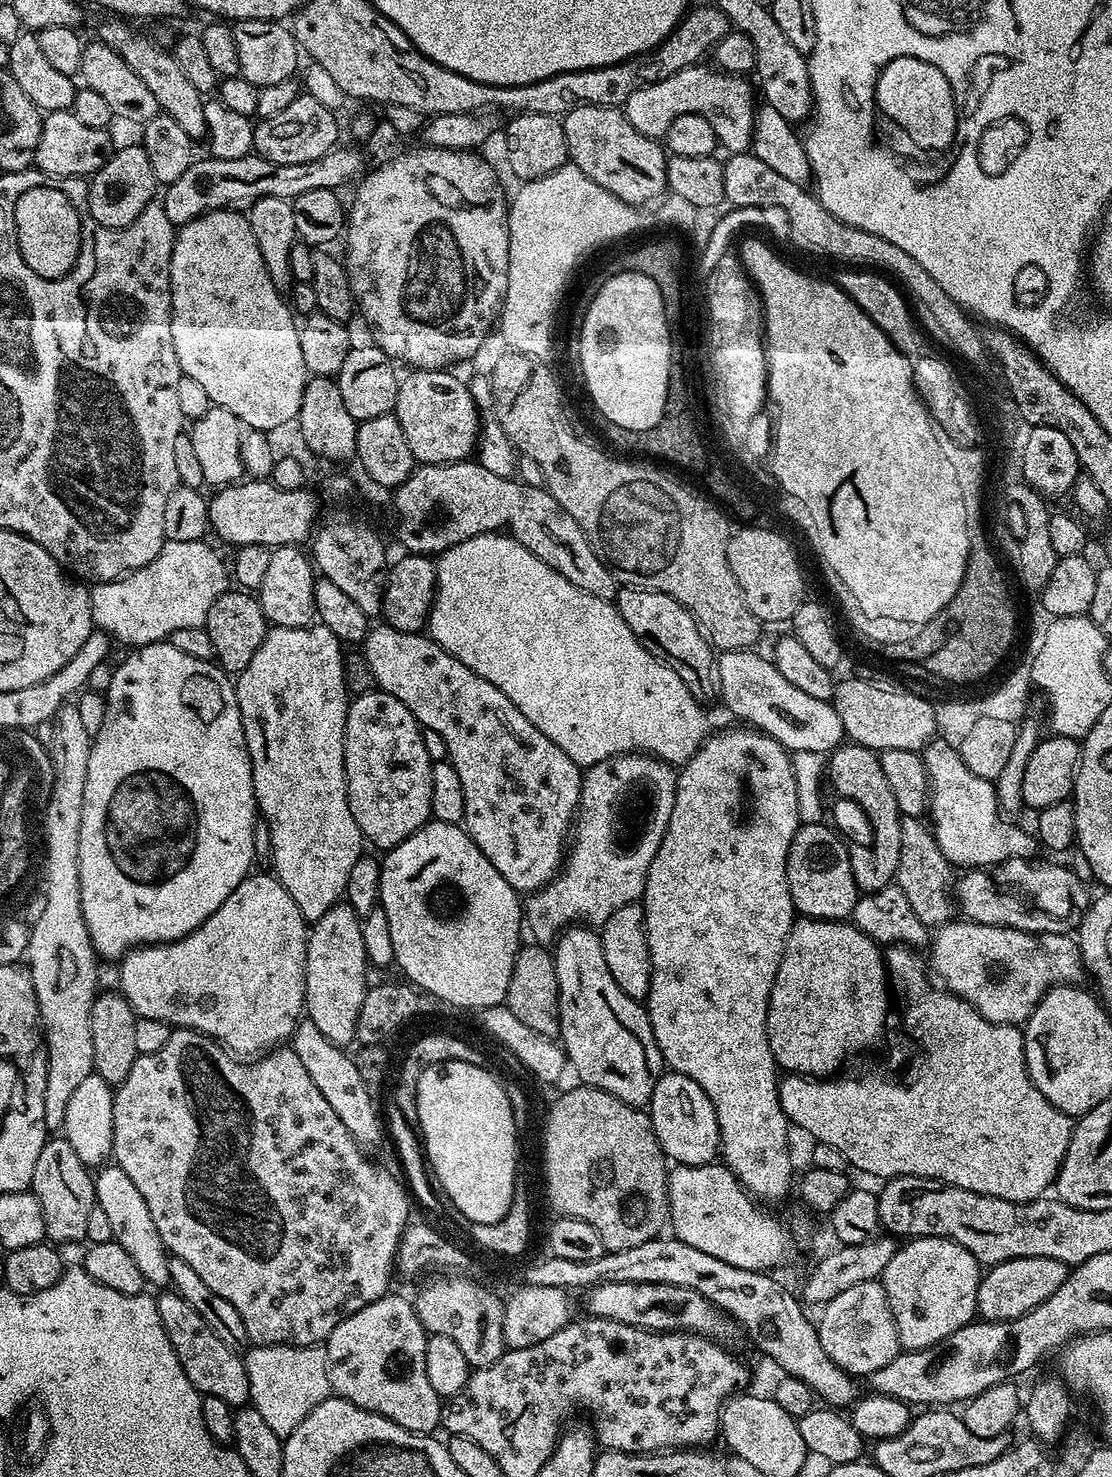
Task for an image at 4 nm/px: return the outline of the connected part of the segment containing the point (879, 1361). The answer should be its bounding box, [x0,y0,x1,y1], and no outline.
[816,1280,902,1377]

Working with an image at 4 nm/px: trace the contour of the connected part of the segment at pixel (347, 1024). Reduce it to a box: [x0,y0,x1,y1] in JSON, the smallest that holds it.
[304,902,370,1046]

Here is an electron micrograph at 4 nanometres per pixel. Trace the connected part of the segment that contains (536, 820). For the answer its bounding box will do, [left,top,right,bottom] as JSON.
[362,622,582,894]

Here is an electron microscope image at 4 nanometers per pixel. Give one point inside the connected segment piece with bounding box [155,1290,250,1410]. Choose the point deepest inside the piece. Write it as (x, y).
(216, 1371)

